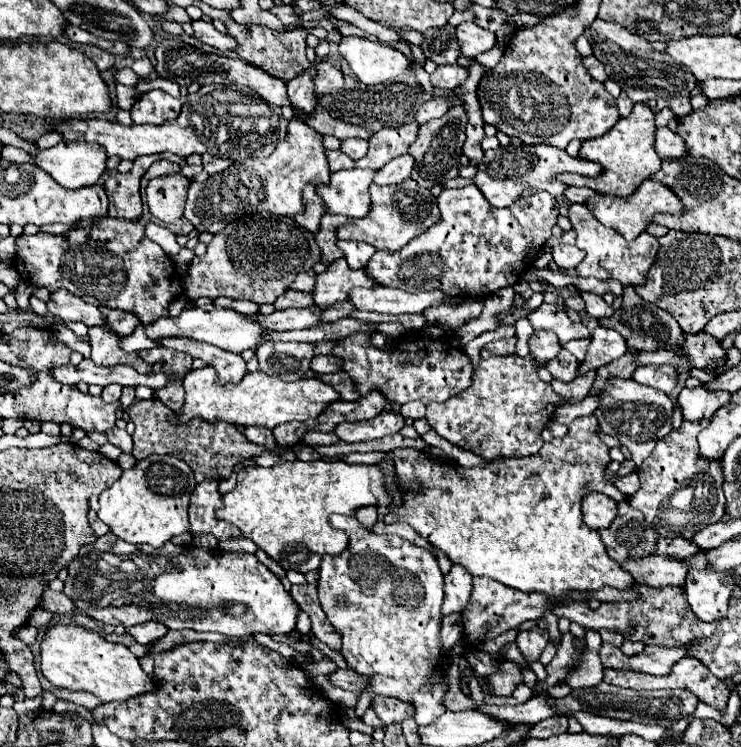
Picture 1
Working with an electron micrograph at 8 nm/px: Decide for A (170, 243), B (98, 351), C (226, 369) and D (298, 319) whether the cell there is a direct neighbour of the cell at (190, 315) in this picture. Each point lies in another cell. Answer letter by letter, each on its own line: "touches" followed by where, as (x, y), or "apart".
A: apart
B: touches (121, 349)
C: touches (200, 341)
D: touches (261, 325)

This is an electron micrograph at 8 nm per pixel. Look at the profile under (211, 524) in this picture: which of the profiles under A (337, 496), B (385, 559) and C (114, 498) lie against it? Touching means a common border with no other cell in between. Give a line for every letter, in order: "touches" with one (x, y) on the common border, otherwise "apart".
A: touches (225, 519)
B: apart
C: touches (188, 507)

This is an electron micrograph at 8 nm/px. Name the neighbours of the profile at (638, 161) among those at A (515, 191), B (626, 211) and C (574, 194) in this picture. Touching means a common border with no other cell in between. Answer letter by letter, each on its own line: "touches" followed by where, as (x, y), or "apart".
A: touches (595, 162)
B: touches (627, 195)
C: touches (591, 188)

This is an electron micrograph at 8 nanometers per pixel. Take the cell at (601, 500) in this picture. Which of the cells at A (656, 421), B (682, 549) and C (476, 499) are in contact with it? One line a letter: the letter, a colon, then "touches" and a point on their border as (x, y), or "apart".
A: apart
B: apart
C: touches (581, 507)

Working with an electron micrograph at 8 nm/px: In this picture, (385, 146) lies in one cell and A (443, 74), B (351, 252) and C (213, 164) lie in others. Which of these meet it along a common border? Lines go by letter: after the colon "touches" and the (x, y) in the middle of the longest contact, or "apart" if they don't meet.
A: apart
B: apart
C: apart

